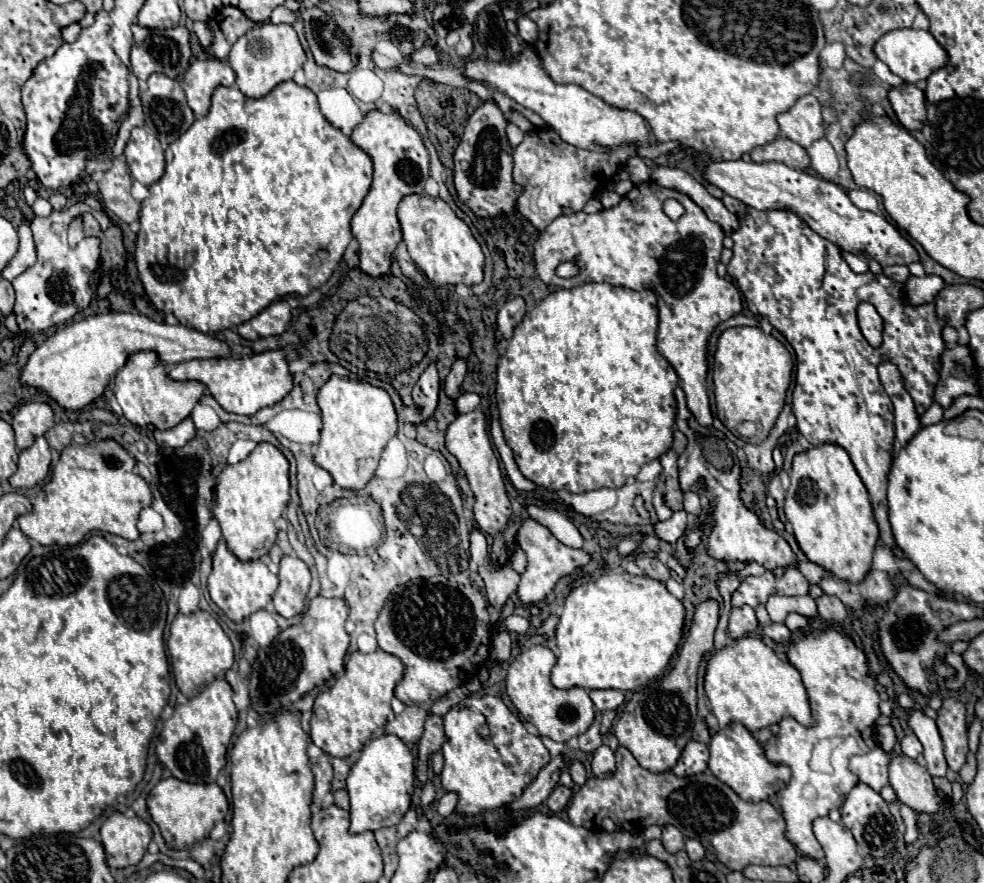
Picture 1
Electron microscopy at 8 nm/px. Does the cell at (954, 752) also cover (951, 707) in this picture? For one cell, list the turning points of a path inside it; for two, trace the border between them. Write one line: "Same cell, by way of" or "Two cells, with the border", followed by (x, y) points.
Same cell, by way of (961, 718)

